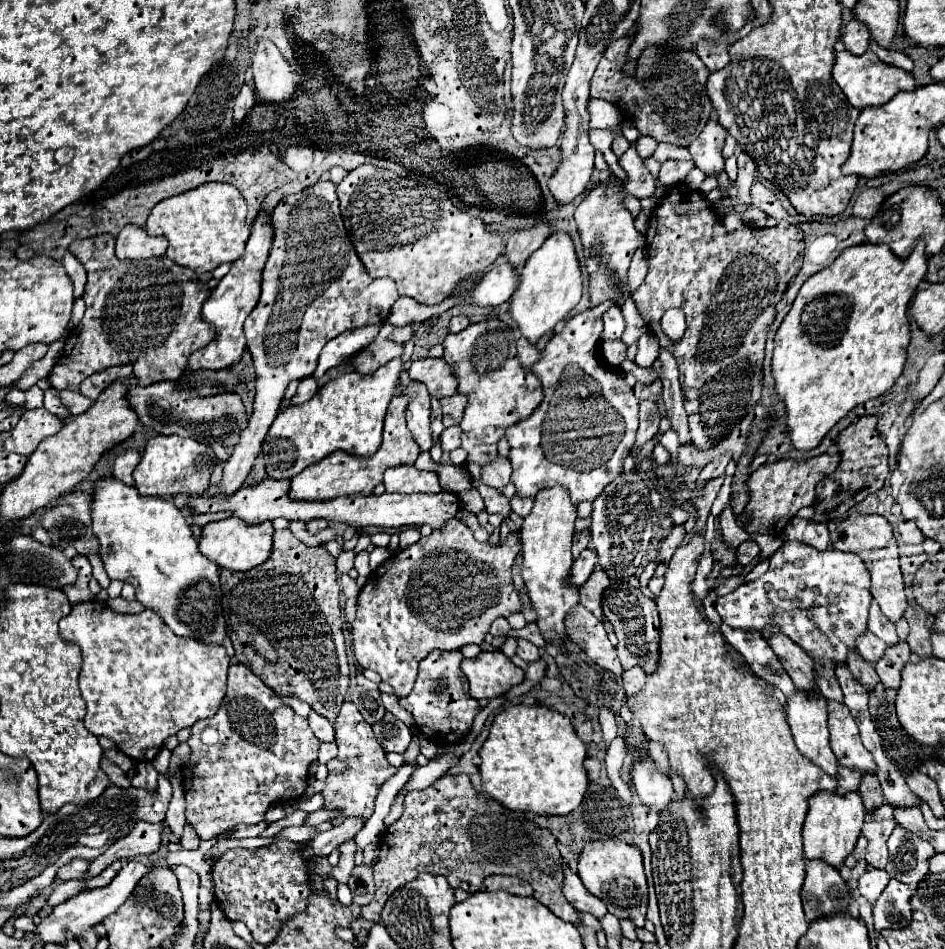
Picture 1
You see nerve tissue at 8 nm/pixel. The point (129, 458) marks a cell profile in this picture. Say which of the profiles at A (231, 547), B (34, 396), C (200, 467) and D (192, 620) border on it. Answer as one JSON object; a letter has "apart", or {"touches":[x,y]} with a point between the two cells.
{"A":"apart","B":"apart","C":{"touches":[133,471]},"D":{"touches":[121,481]}}

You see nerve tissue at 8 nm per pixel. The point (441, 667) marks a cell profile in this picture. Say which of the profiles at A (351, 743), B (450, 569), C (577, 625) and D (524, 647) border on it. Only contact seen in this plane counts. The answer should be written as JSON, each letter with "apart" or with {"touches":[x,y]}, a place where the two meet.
{"A":"apart","B":{"touches":[420,661]},"C":"apart","D":"apart"}

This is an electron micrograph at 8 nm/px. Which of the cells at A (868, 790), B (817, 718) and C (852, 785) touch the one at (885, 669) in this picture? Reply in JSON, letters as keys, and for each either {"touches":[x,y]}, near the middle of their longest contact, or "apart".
{"A":"apart","B":"apart","C":"apart"}

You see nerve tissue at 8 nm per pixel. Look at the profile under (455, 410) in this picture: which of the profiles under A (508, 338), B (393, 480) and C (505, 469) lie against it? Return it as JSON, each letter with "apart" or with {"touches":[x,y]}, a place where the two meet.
{"A":{"touches":[464,405]},"B":"apart","C":"apart"}

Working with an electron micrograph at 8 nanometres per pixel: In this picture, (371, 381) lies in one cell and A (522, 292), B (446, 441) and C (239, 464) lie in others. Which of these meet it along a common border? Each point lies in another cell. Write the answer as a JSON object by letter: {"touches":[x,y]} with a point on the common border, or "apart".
{"A":"apart","B":"apart","C":{"touches":[267,430]}}

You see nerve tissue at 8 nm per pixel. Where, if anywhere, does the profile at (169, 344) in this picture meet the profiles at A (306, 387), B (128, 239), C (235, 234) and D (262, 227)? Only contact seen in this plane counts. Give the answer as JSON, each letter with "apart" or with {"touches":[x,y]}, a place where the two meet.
{"A":"apart","B":{"touches":[132,259]},"C":{"touches":[181,265]},"D":{"touches":[207,323]}}

